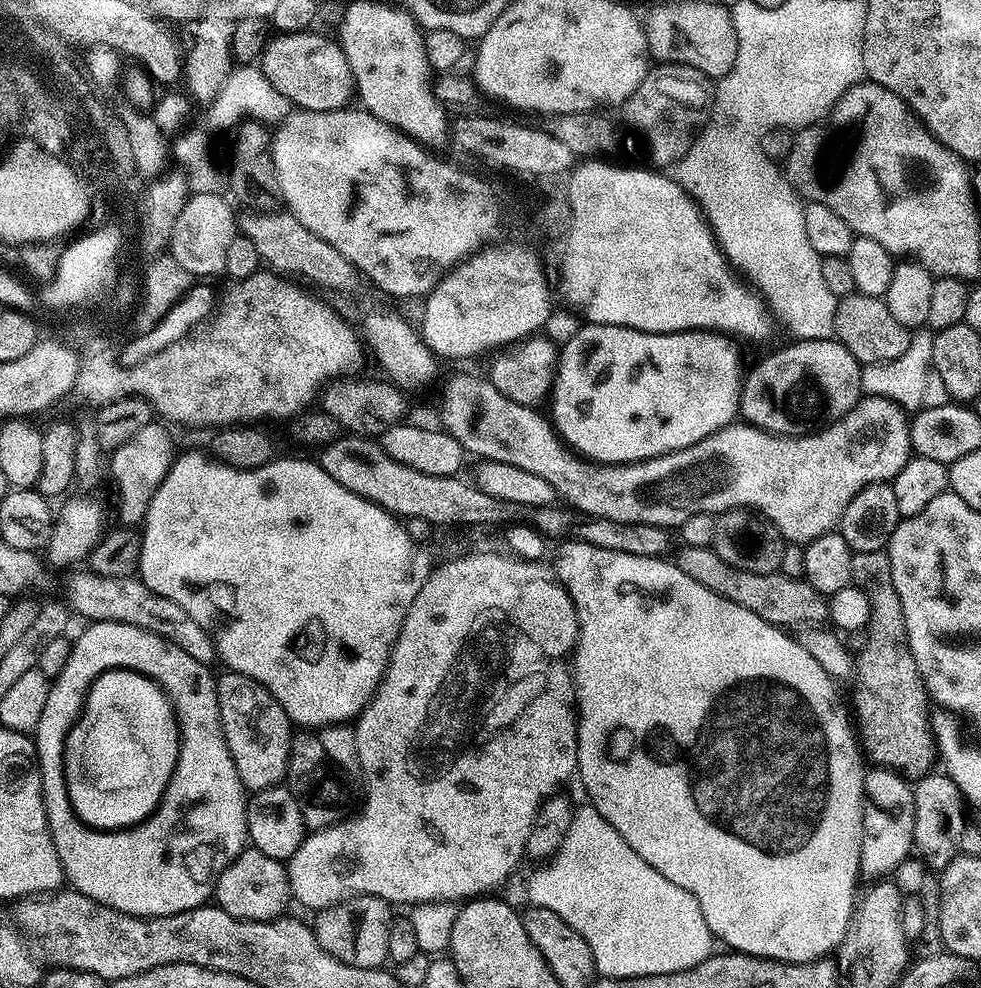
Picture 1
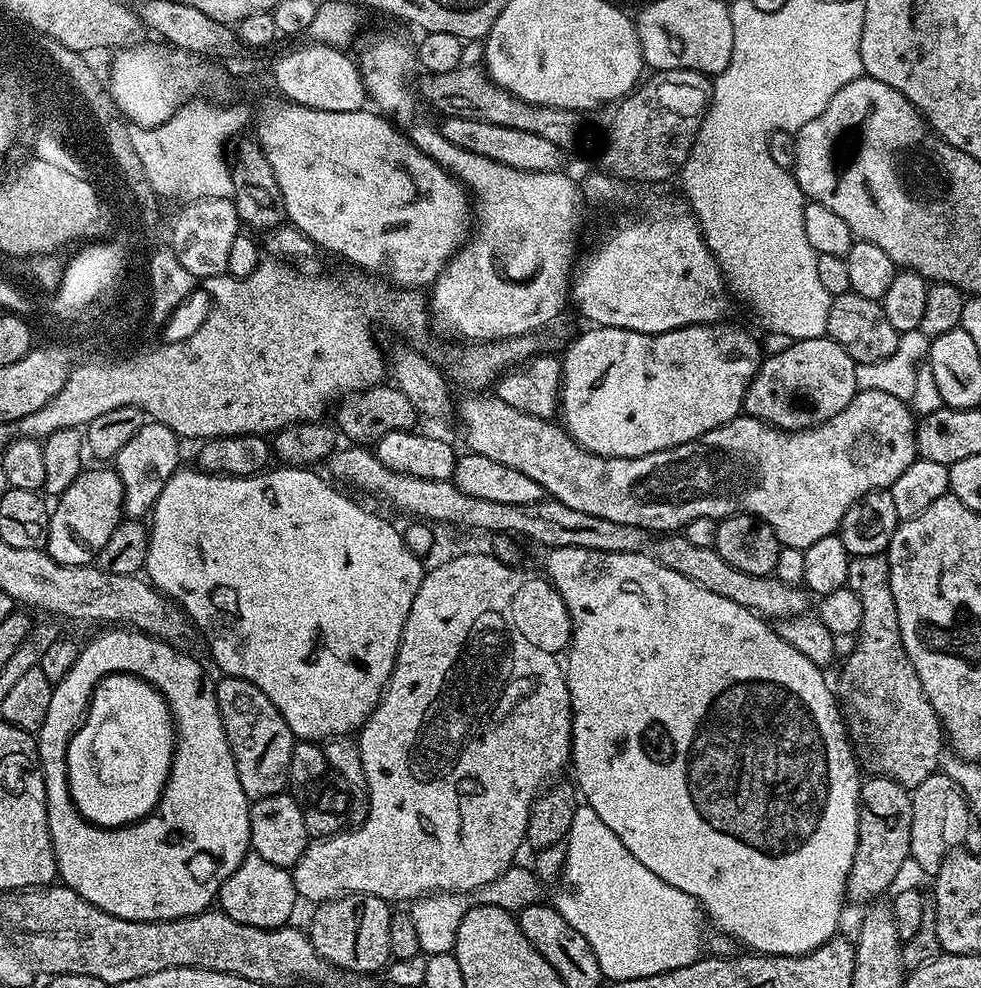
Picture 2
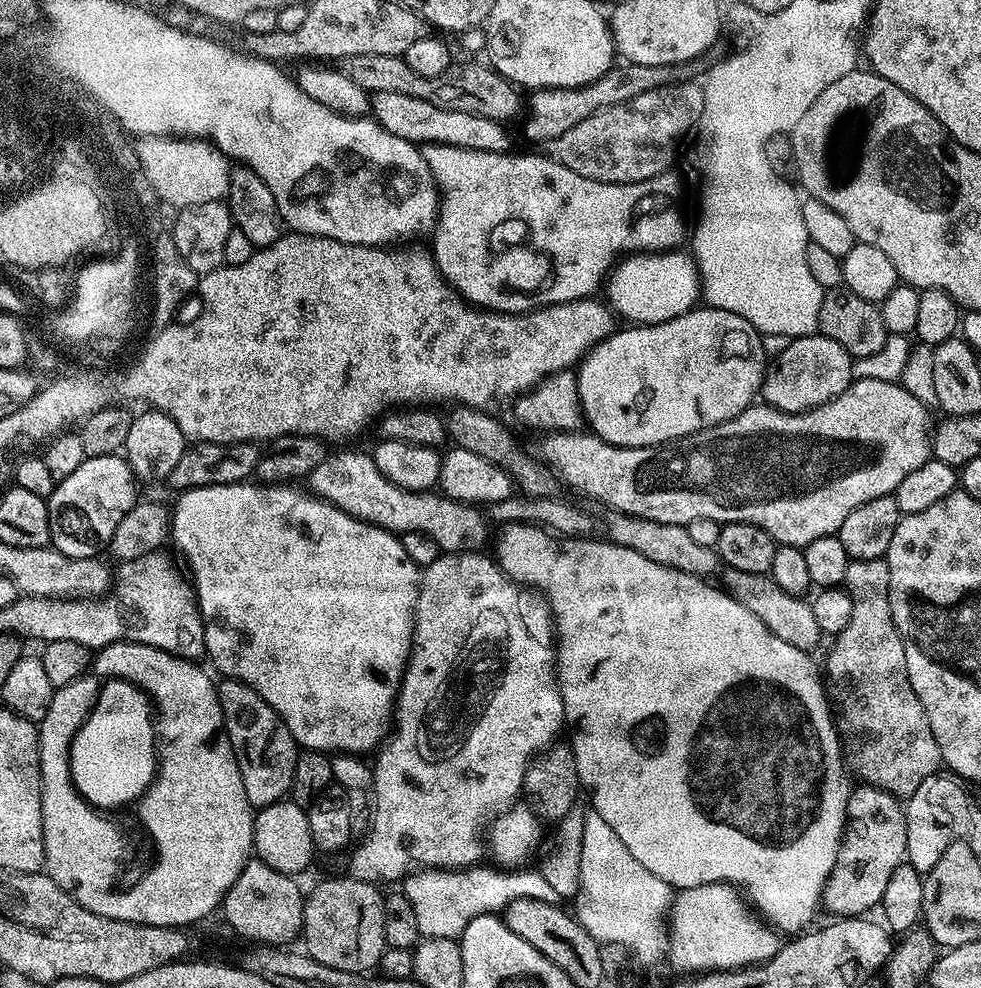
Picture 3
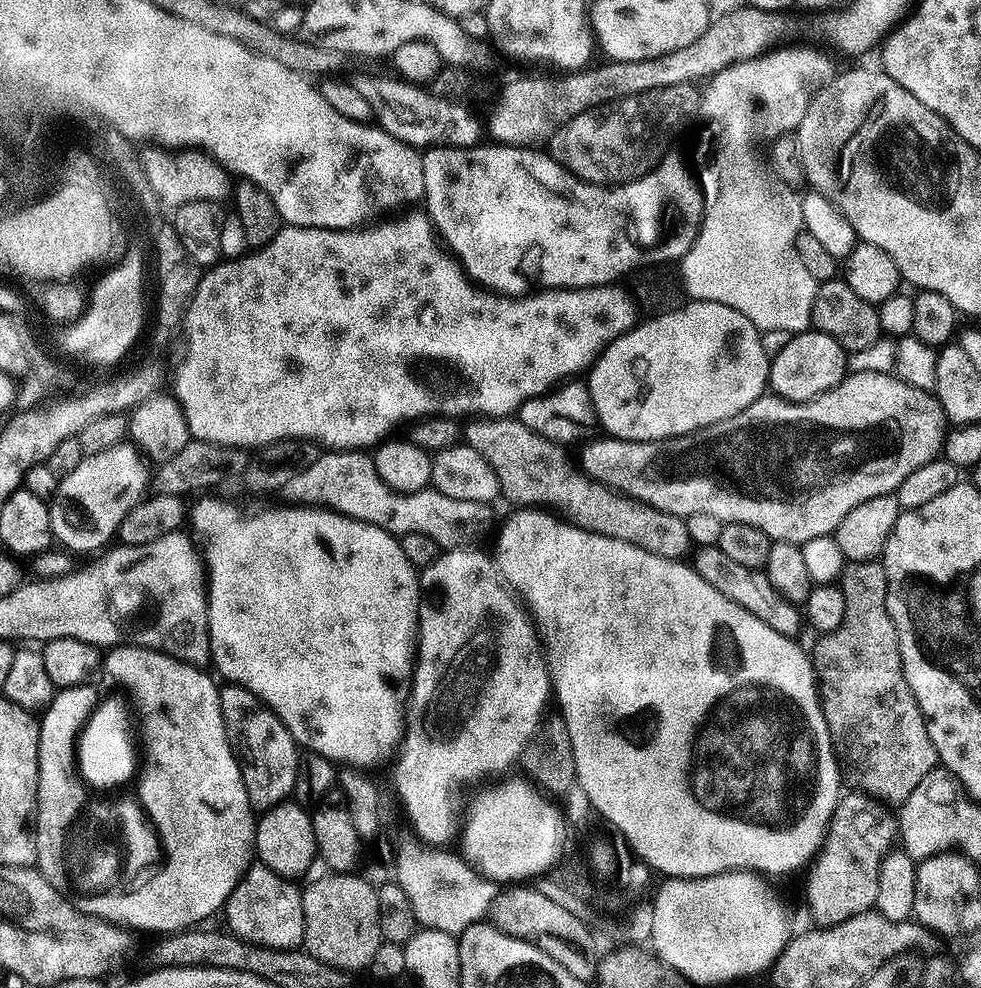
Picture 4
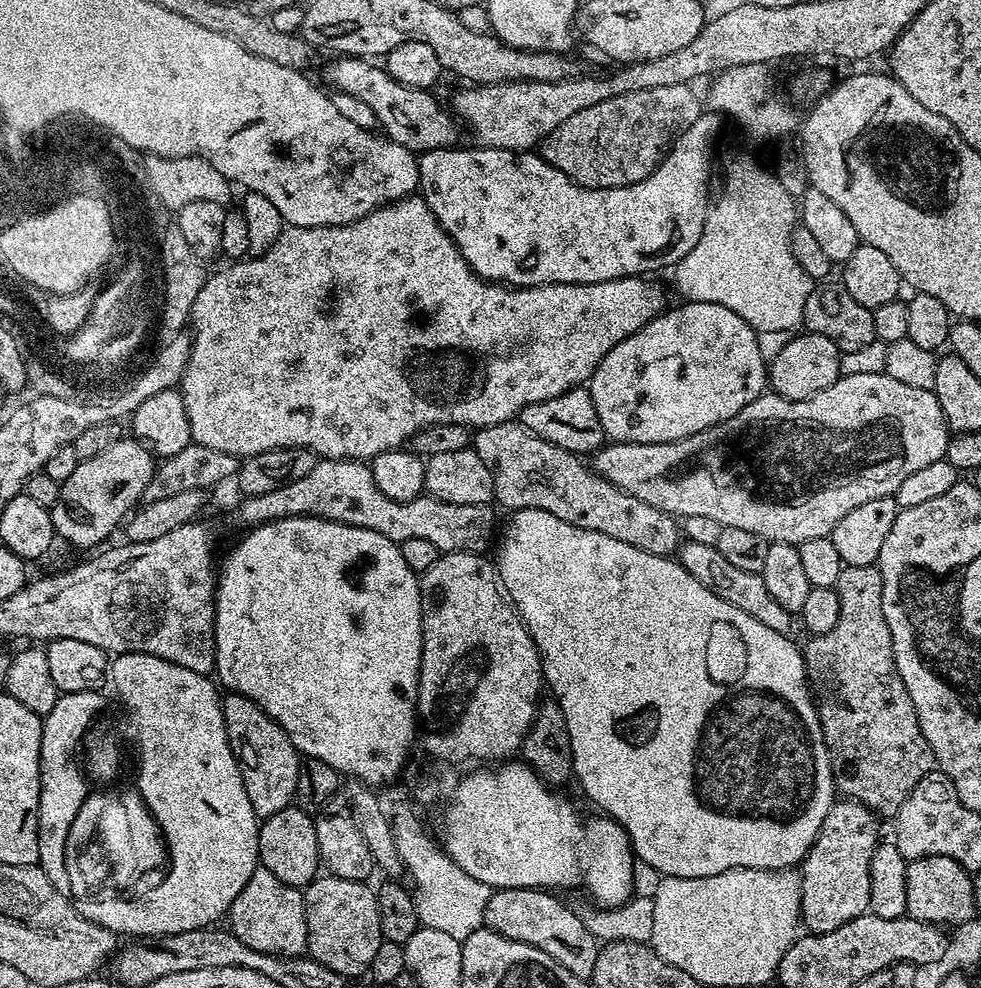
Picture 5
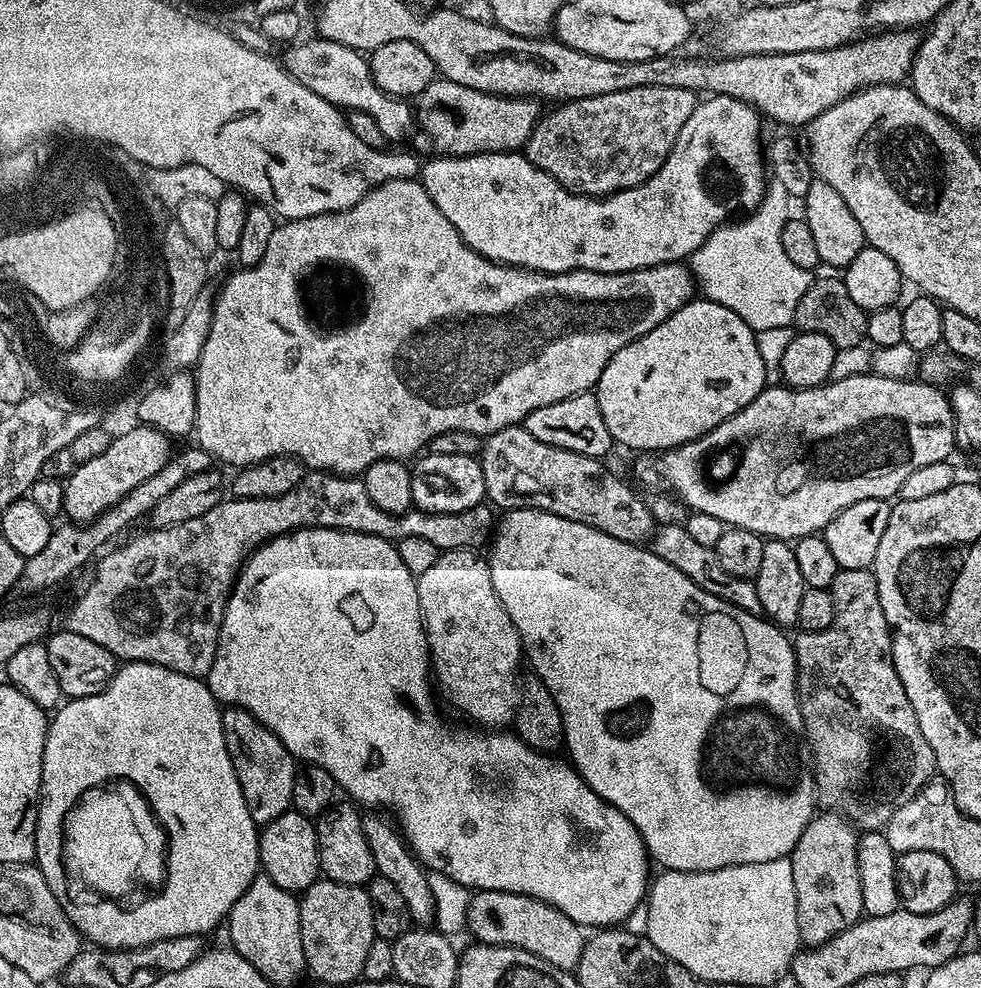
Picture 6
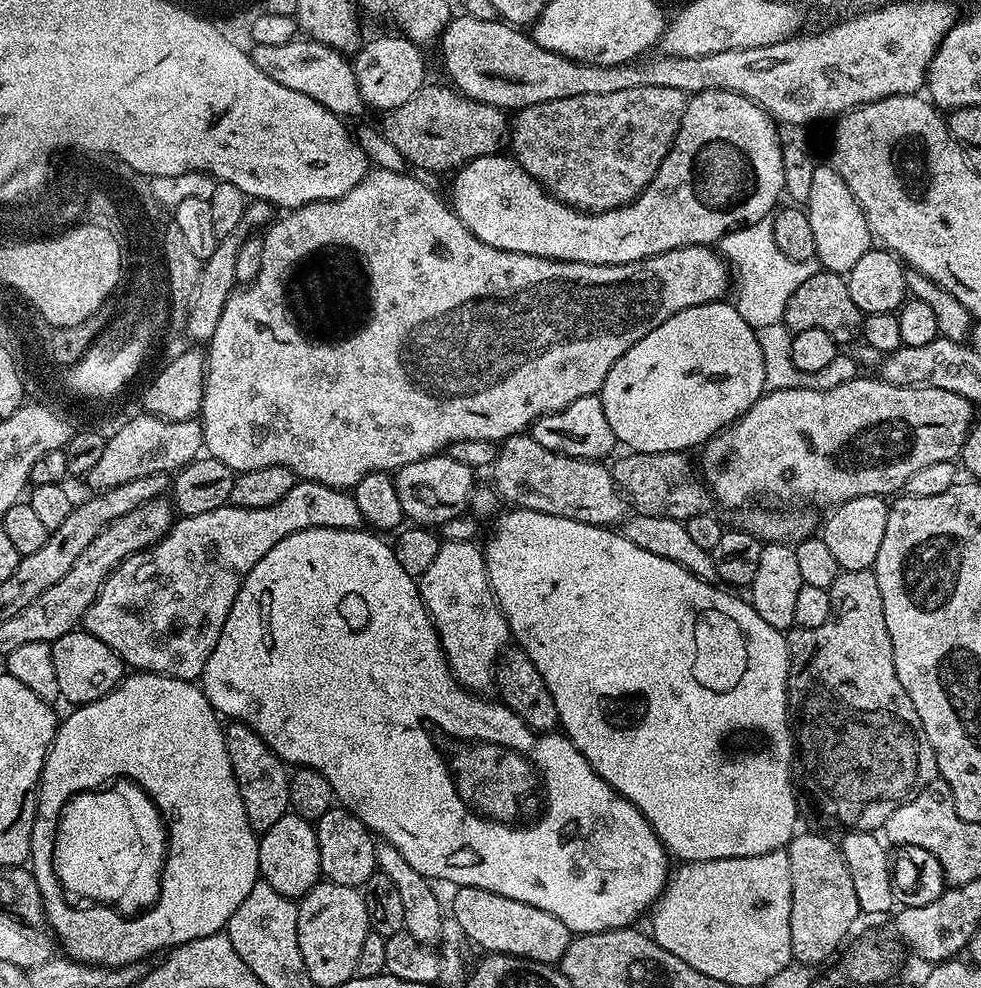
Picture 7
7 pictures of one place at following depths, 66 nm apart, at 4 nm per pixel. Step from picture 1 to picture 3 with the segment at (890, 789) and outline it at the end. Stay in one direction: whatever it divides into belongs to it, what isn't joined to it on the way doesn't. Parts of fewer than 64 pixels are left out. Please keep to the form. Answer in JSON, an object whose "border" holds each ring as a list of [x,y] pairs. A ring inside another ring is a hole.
{"border":[[[857,783],[848,793],[848,818],[844,829],[844,839],[840,841],[840,850],[832,873],[824,884],[822,897],[823,907],[829,908],[836,918],[860,918],[872,907],[879,905],[886,894],[886,882],[890,882],[890,874],[899,864],[905,863],[908,847],[906,846],[906,808],[897,797],[886,790],[876,788],[873,784]]]}

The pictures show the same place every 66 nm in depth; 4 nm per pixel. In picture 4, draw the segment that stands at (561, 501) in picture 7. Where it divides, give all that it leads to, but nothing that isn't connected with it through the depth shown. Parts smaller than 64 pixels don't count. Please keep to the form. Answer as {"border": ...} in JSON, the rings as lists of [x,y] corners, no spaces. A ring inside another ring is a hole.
{"border":[[[518,418],[469,419],[463,425],[462,440],[478,450],[486,462],[490,462],[494,474],[498,474],[505,501],[508,499],[512,504],[541,504],[539,507],[544,510],[557,508],[569,516],[569,521],[585,528],[587,532],[597,532],[606,538],[618,538],[618,542],[630,542],[630,546],[638,546],[646,550],[646,554],[654,554],[666,560],[683,561],[688,548],[693,547],[681,517],[629,502],[579,475],[576,477],[560,453],[563,451],[545,436],[539,436],[522,426]]]}

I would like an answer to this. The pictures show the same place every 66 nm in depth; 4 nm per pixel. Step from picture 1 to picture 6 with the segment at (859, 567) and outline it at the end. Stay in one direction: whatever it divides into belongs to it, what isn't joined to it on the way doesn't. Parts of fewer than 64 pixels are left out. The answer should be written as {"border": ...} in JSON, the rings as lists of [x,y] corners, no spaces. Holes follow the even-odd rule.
{"border":[[[871,568],[862,570],[840,569],[840,572],[834,578],[831,586],[831,594],[834,598],[834,622],[821,632],[799,633],[800,637],[795,637],[794,651],[796,654],[796,696],[800,699],[800,713],[804,723],[803,735],[806,737],[806,744],[812,747],[812,756],[816,759],[816,768],[814,767],[814,779],[818,787],[818,796],[821,801],[824,800],[829,809],[835,810],[842,816],[848,817],[853,825],[860,830],[880,830],[887,825],[889,818],[906,802],[910,802],[912,792],[920,786],[920,781],[925,776],[937,775],[936,759],[934,750],[930,750],[930,742],[922,738],[922,730],[918,726],[918,718],[914,714],[914,706],[910,706],[910,698],[906,698],[906,690],[902,686],[902,678],[898,678],[898,670],[892,661],[892,631],[888,629],[886,614],[882,614],[882,602],[878,598],[878,582],[876,575]]]}

